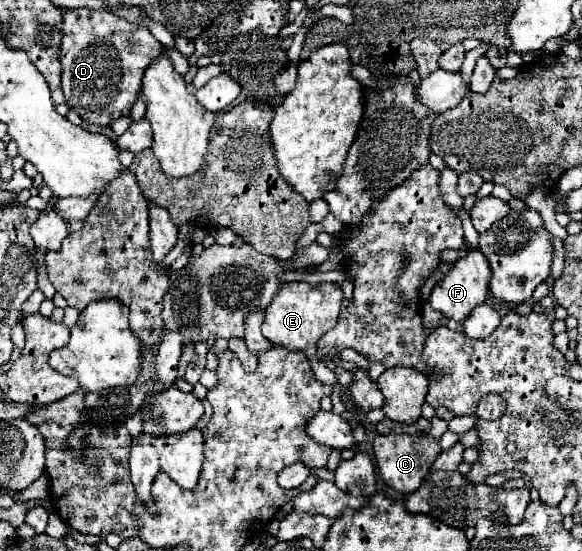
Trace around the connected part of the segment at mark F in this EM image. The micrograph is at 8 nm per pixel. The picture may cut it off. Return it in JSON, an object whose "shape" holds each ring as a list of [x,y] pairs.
{"shape":[[[470,249],[468,255],[454,261],[452,269],[434,285],[434,289],[430,293],[430,305],[432,305],[432,309],[438,309],[440,313],[444,313],[446,317],[450,317],[454,321],[464,321],[466,315],[470,315],[470,311],[476,305],[486,301],[488,279],[490,279],[490,267],[488,267],[486,257],[478,249]]]}

